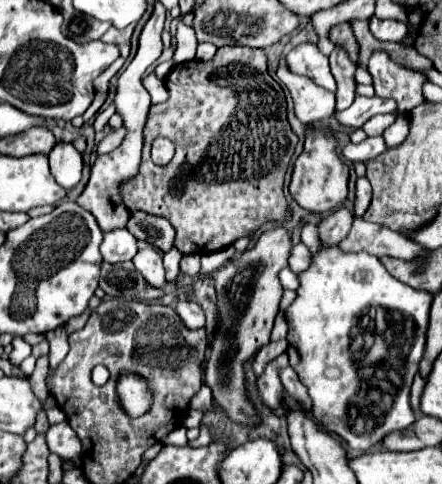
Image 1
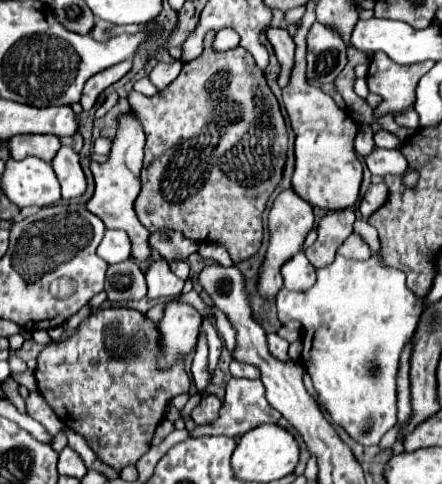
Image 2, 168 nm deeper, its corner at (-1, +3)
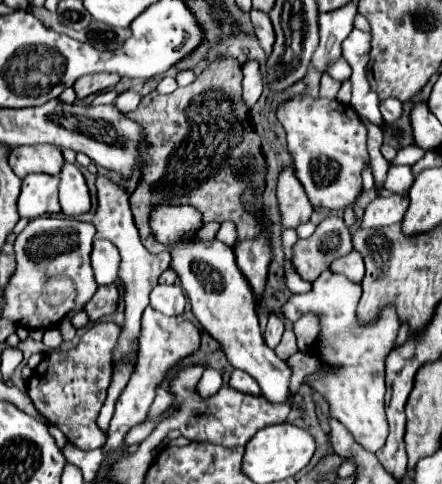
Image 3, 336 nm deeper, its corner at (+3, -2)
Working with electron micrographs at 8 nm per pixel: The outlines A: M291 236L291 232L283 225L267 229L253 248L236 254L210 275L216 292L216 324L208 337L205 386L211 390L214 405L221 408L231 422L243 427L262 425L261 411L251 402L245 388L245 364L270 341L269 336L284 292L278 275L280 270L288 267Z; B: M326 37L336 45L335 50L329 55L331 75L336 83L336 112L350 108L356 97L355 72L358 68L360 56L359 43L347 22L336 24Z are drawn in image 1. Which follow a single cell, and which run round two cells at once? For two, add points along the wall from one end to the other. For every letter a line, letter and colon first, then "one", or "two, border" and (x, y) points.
A: one
B: two, border (336, 46), (340, 47), (349, 59), (357, 65)

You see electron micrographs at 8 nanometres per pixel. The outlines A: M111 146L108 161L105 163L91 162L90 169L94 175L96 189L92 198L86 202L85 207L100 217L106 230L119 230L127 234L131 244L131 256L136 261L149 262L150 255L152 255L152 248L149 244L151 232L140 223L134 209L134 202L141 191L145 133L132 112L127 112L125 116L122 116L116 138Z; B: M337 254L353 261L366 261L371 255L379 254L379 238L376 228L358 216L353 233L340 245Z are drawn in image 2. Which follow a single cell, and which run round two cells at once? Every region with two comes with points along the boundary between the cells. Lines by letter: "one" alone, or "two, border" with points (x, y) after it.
A: one
B: two, border (353, 232), (366, 243), (372, 254)

